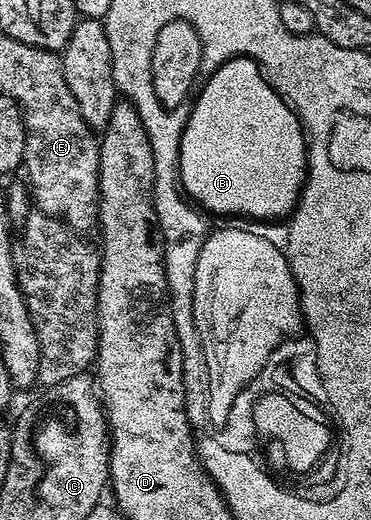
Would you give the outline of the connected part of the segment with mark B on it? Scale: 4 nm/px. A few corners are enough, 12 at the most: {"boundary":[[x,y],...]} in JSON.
{"boundary":[[252,57],[203,82],[177,180],[204,211],[288,217],[306,135]]}

